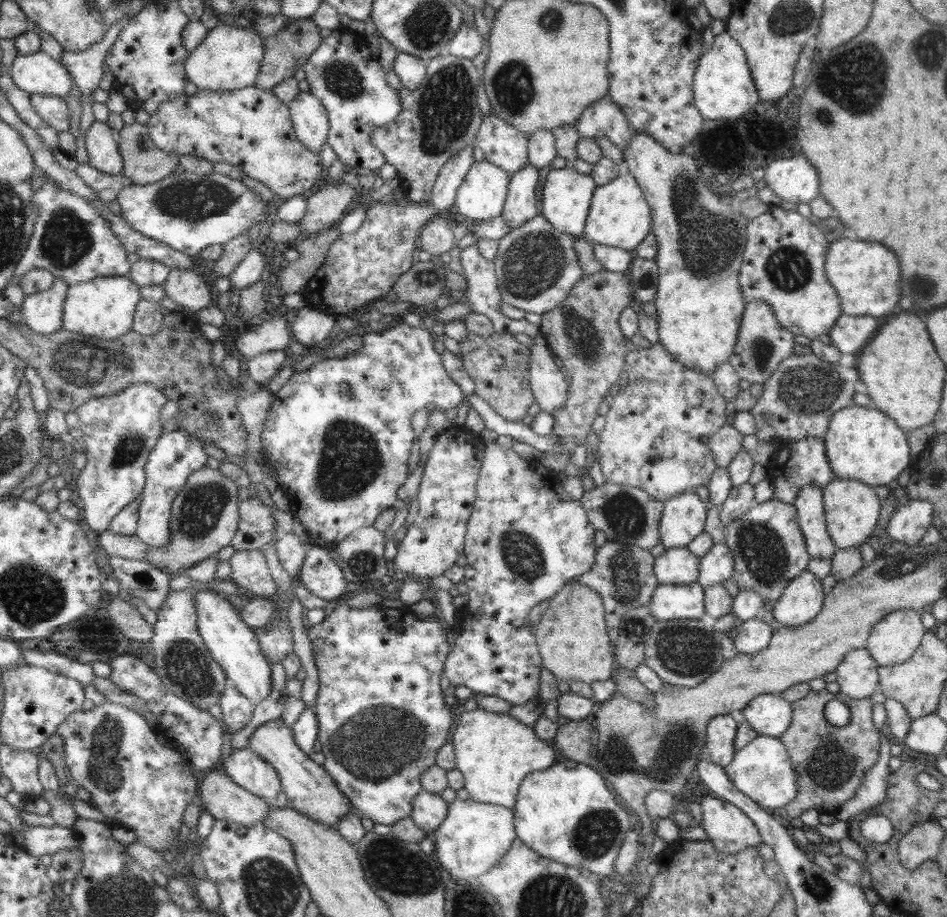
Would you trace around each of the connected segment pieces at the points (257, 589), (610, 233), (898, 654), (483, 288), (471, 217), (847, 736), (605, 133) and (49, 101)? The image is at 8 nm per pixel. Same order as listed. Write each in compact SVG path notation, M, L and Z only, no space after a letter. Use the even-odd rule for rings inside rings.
M262 550L235 551L228 560L231 565L231 581L242 587L244 593L258 598L273 598L277 585L272 579Z
M630 173L617 175L608 184L597 185L592 196L588 218L586 218L584 236L586 240L634 250L646 239L648 234L651 234L652 227L652 209L646 203L640 185Z
M896 610L872 627L866 649L879 666L903 663L912 657L928 629L917 610Z
M468 246L460 252L460 260L462 268L464 268L464 275L467 280L467 288L460 294L459 300L468 303L472 312L485 314L490 318L493 323L494 331L501 333L512 333L515 334L527 334L528 336L538 336L541 334L539 326L534 323L522 320L512 320L508 316L504 316L500 312L500 303L502 303L499 288L498 288L498 277L495 273L495 264L493 260L486 260L482 257L480 251L477 250L477 246Z
M474 162L464 178L464 183L457 188L455 204L465 222L487 221L502 214L511 178L498 166L487 162Z
M810 689L804 698L791 703L794 707L792 725L779 739L786 745L796 771L798 794L785 806L786 810L790 816L800 816L809 808L836 814L842 804L856 794L864 775L880 757L882 733L872 721L874 702L870 697L854 699L844 693L830 693L827 689ZM830 700L841 700L850 708L850 721L843 728L829 724L825 718L824 706Z
M606 96L590 104L575 124L580 138L608 137L618 148L624 149L634 132L623 109Z
M32 94L30 95L30 101L36 113L56 131L69 130L70 112L64 99L58 96Z

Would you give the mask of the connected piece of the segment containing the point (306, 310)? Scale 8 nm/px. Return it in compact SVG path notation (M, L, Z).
M306 305L297 310L294 321L291 322L292 334L306 349L327 342L328 334L335 323L334 315L328 315L312 305Z

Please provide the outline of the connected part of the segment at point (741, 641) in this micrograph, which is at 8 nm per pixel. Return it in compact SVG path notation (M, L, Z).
M762 619L746 620L738 627L738 634L733 639L735 652L738 654L755 654L768 647L774 634L774 627Z

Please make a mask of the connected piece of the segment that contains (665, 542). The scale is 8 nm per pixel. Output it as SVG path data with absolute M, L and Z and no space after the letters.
M694 491L680 493L663 502L660 543L664 548L686 547L704 532L708 504Z

